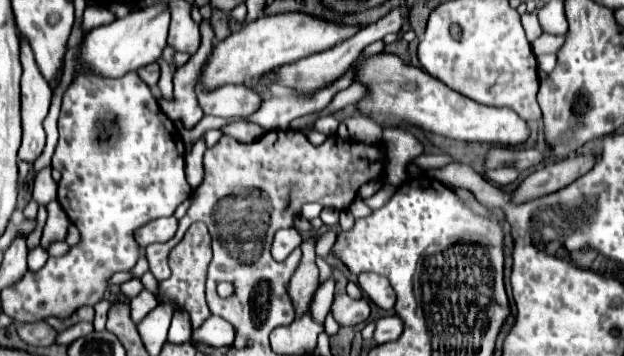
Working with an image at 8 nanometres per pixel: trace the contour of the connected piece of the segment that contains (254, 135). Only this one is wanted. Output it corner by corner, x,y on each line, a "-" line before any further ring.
232,121
224,127
220,127
220,131
224,135
234,137
236,141
242,141
242,143
252,143
252,141
256,141
258,137
262,137
266,133
260,125
256,125
252,121

